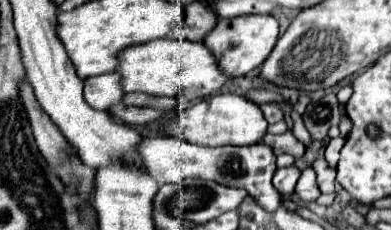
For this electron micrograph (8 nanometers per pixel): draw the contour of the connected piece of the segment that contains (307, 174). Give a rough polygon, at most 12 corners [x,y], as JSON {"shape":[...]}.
{"shape":[[312,168],[302,170],[296,196],[314,202],[320,196]]}

